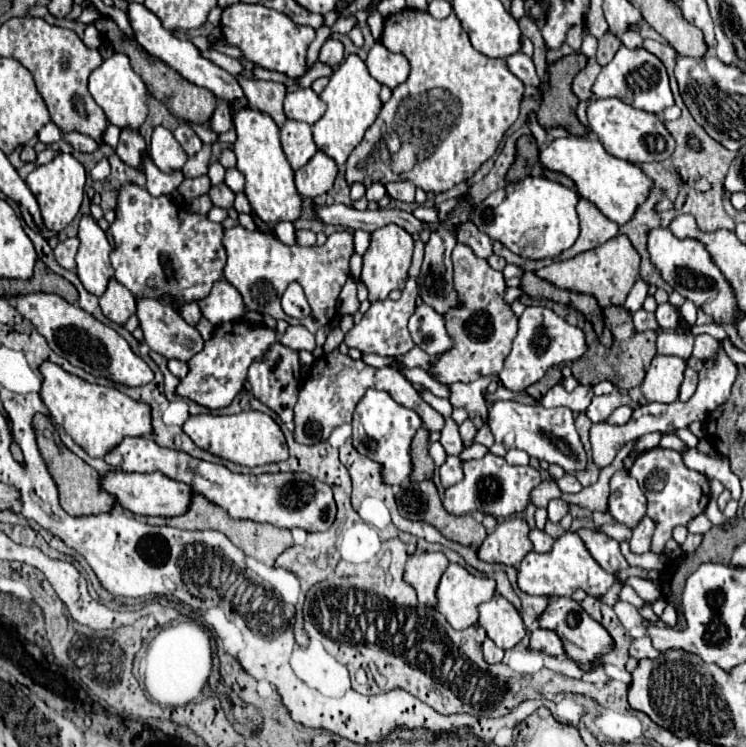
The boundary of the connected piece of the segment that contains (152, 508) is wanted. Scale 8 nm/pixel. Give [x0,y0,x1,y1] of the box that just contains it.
[101,471,193,517]

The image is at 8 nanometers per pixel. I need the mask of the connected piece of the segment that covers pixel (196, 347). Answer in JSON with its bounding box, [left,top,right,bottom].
[137,299,203,361]

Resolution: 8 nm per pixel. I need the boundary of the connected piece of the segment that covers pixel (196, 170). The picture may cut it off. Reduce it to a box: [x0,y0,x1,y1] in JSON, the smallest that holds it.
[183,145,211,177]

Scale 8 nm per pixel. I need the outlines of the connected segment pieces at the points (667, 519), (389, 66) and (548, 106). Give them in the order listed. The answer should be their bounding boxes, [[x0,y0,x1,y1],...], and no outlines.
[[629,447,709,553],[367,43,409,89],[537,53,589,137]]

